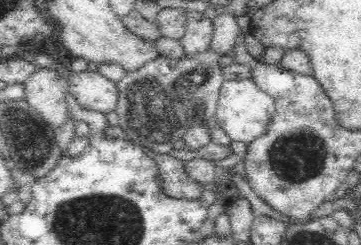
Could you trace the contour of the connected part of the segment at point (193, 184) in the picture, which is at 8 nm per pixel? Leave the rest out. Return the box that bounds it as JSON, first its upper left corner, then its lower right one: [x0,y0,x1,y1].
[147,150,203,200]

